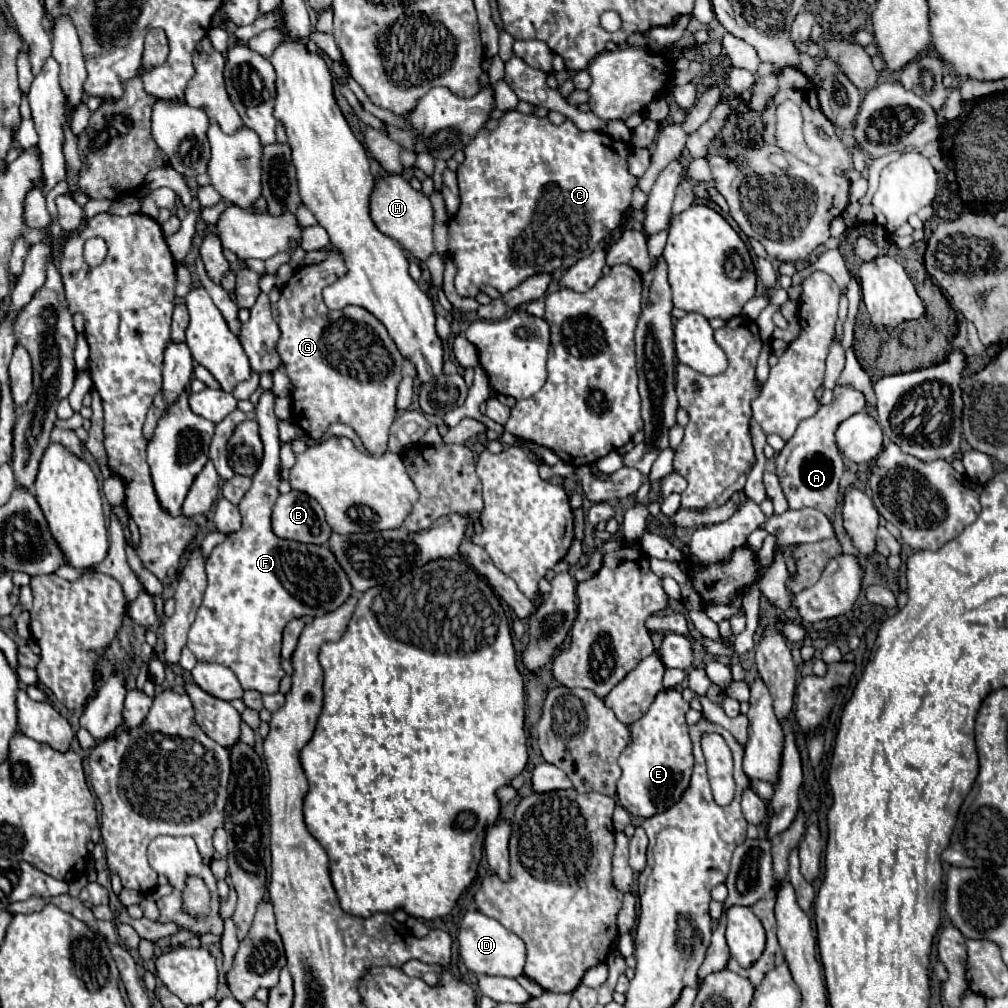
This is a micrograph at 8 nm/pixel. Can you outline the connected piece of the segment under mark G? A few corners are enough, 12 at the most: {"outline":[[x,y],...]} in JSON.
{"outline":[[332,249],[272,315],[292,417],[384,455],[402,357],[364,307],[330,311]]}

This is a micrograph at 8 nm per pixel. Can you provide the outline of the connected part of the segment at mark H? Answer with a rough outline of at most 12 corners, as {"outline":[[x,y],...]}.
{"outline":[[384,175],[370,217],[418,261],[434,253],[434,209],[402,175]]}

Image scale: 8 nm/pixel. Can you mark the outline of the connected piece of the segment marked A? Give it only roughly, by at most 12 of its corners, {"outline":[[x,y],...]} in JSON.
{"outline":[[852,385],[798,425],[776,457],[790,509],[832,519],[844,463],[834,433],[866,409]]}

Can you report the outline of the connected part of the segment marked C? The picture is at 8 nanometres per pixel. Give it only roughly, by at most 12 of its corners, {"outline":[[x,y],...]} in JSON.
{"outline":[[506,111],[464,147],[456,291],[622,227],[630,145]]}

